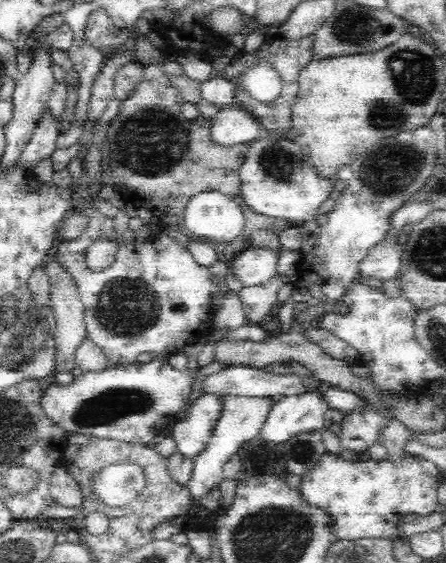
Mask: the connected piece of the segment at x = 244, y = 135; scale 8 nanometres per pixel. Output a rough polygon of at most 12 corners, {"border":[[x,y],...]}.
{"border":[[239,105],[211,118],[211,138],[225,147],[264,133],[259,120]]}

